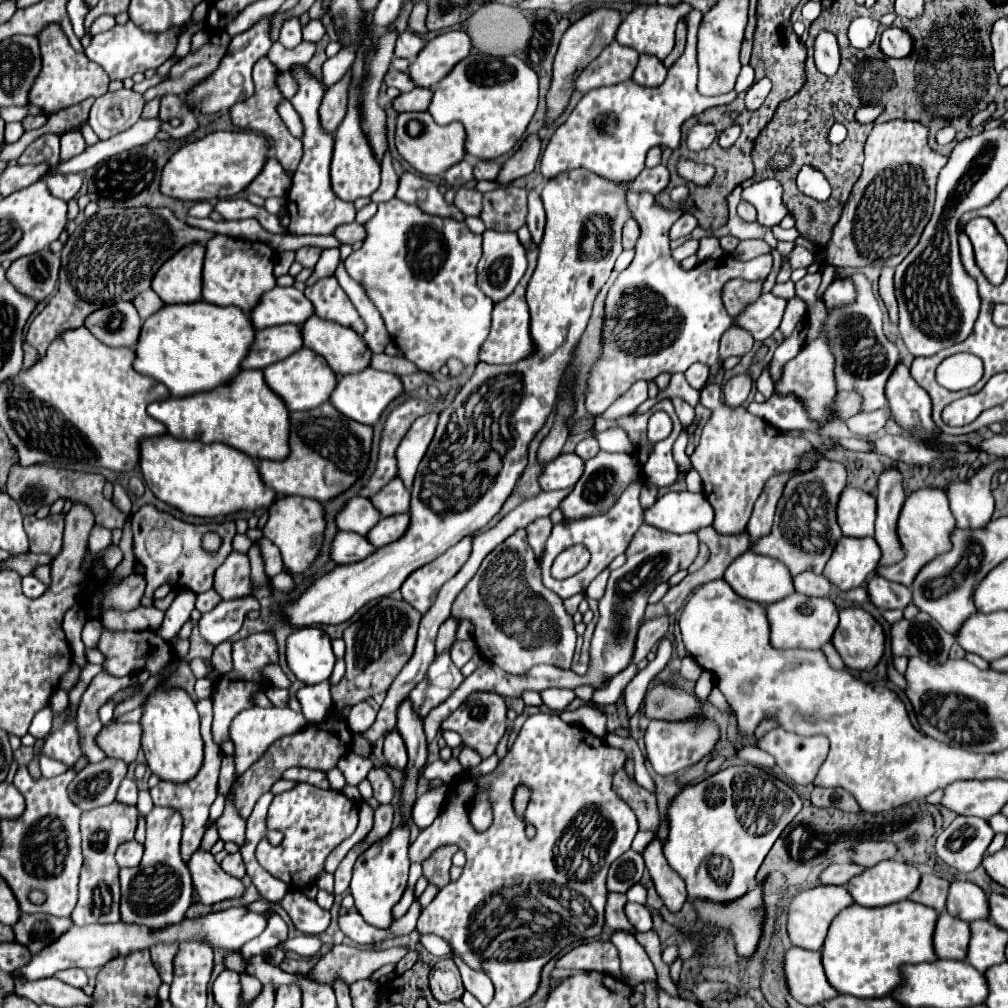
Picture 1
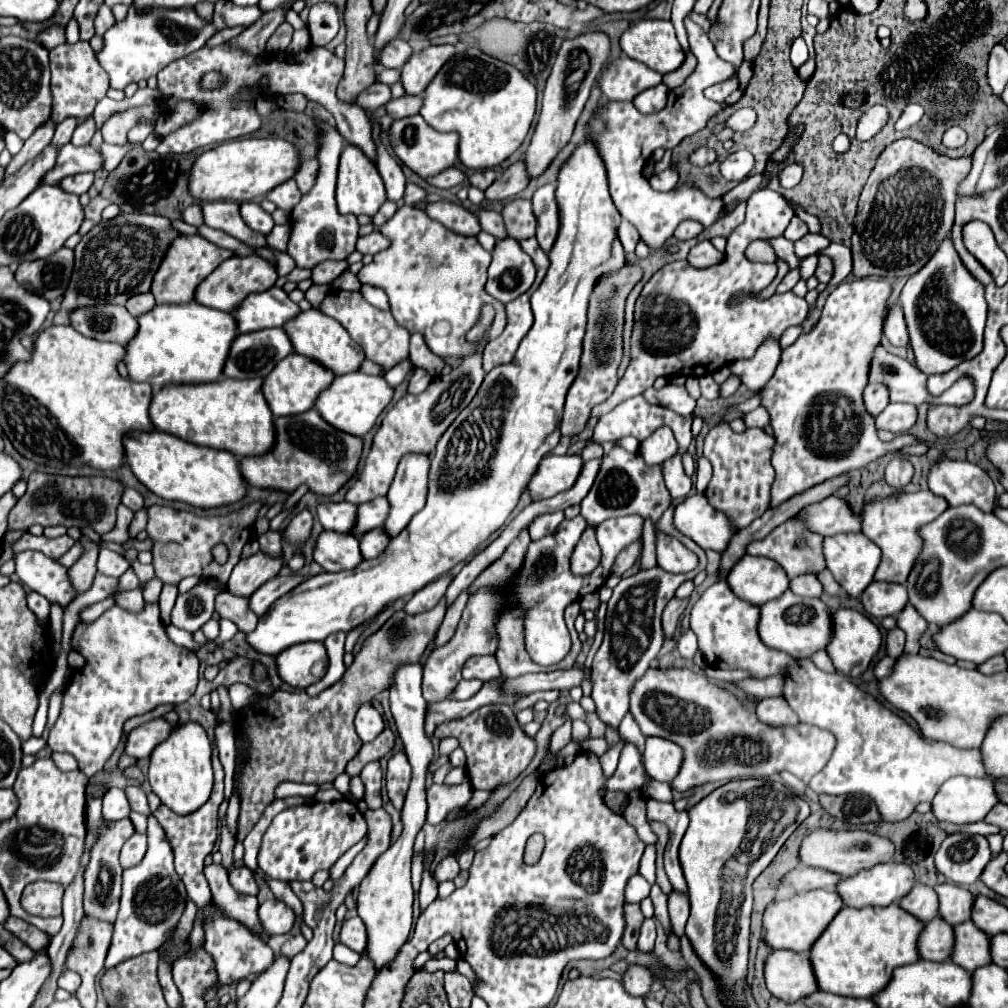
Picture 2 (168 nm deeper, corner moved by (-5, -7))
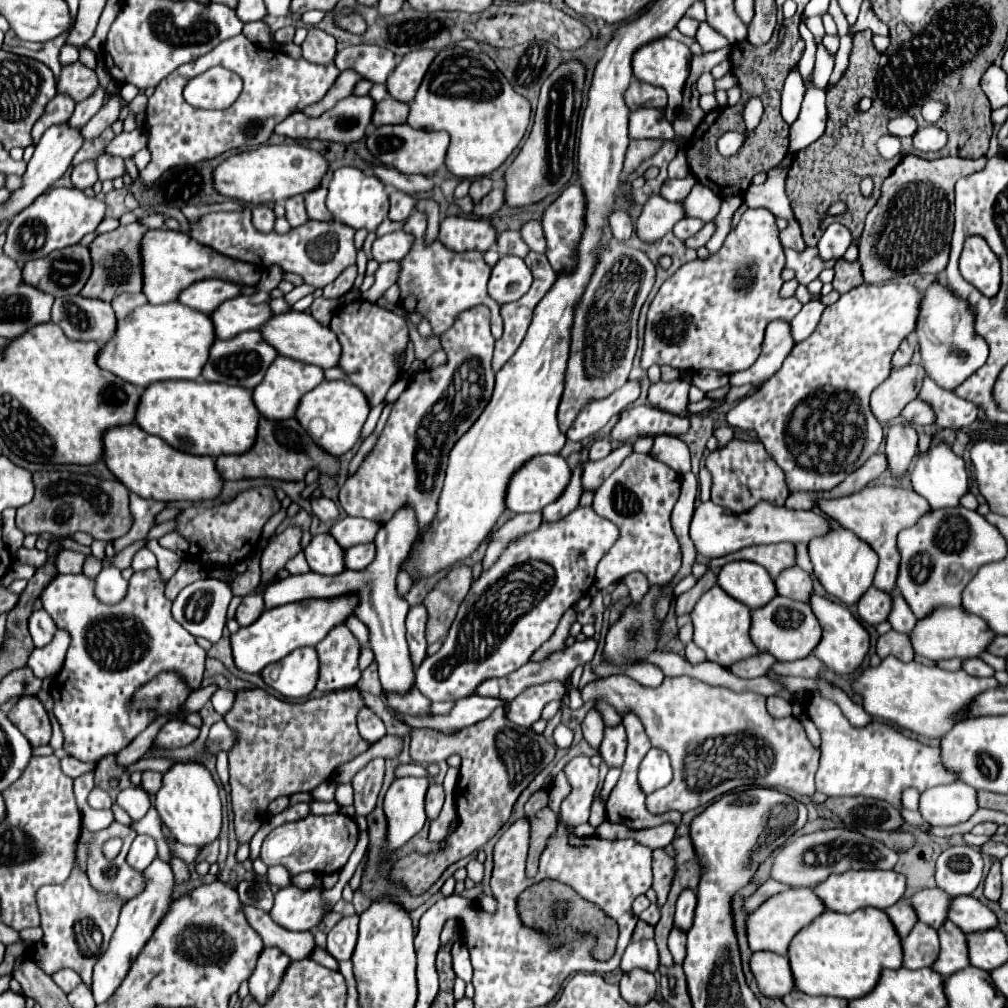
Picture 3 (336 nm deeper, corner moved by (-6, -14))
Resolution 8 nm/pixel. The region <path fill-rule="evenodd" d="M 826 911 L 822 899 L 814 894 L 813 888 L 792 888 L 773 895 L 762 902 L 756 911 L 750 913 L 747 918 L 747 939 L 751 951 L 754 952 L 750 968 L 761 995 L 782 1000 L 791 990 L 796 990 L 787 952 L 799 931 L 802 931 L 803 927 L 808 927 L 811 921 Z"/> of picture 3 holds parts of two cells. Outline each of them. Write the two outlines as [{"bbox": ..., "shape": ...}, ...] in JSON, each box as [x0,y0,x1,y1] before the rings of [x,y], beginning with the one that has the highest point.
[{"bbox":[747,888,826,956],"shape":[[[792,888],[773,895],[762,905],[751,912],[747,920],[747,939],[753,952],[770,951],[778,955],[787,956],[792,940],[803,927],[808,927],[819,915],[826,912],[822,899],[814,894],[813,888]]]},{"bbox":[750,951,796,1000],"shape":[[[770,951],[754,952],[750,968],[761,995],[782,1000],[791,990],[796,990],[794,974],[787,956]]]}]

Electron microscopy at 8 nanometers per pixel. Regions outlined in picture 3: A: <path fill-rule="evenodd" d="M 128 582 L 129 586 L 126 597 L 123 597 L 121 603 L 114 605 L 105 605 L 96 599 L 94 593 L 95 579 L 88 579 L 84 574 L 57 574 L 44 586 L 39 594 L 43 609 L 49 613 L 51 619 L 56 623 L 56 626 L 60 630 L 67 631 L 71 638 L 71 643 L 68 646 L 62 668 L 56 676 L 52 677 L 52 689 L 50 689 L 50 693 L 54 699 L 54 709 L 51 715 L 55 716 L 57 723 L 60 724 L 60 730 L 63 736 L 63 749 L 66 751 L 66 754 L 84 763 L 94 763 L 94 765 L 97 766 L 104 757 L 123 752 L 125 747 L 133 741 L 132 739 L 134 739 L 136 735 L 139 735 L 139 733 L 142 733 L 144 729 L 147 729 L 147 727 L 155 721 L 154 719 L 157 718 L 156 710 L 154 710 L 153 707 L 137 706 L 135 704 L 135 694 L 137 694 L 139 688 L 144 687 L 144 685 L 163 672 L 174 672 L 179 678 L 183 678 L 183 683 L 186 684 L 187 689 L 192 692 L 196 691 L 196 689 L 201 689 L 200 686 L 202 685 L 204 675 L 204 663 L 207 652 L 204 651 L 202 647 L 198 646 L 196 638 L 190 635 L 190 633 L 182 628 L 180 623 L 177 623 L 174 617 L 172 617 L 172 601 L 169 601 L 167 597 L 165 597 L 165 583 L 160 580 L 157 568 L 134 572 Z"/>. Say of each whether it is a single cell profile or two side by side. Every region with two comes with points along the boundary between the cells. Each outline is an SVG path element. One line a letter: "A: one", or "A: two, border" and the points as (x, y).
A: one

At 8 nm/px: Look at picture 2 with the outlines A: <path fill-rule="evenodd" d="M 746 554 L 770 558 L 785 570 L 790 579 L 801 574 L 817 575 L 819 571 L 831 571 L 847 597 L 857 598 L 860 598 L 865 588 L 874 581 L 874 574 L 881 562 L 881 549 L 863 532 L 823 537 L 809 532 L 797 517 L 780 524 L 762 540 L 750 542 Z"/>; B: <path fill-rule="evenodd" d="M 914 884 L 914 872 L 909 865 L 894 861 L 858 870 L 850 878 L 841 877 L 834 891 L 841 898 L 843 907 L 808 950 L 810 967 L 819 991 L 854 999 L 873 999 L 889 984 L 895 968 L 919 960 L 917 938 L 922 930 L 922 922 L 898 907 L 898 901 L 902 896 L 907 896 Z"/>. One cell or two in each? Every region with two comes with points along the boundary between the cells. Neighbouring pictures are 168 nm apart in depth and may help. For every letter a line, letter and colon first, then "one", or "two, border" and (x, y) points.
A: two, border (824, 537), (821, 542), (821, 554), (824, 558), (826, 569)
B: two, border (897, 903), (893, 902), (884, 906), (865, 905), (863, 907), (843, 905)

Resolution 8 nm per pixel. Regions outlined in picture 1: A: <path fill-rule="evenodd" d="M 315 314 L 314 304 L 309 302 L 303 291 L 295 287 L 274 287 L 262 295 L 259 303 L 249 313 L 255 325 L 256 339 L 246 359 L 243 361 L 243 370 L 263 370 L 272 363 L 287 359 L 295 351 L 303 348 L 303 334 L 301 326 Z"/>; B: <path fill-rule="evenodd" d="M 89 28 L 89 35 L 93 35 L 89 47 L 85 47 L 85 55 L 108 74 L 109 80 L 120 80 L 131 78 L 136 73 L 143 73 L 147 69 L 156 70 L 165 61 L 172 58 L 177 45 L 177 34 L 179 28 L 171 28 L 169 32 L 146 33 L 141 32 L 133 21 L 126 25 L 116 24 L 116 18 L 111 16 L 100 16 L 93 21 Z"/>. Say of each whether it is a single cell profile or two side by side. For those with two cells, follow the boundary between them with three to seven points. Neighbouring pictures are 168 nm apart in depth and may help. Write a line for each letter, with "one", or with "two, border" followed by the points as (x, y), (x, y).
A: two, border (300, 326), (287, 322), (257, 330)
B: two, border (117, 24), (105, 30), (93, 36)

